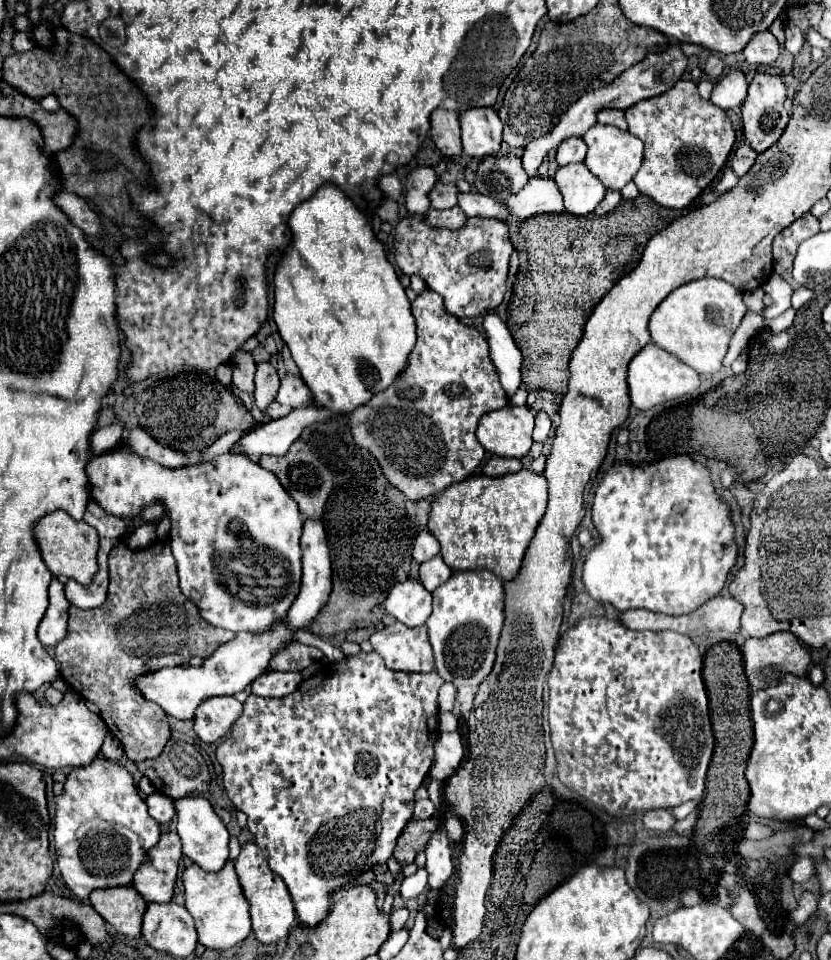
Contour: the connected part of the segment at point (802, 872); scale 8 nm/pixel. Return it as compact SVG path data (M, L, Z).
M798 857L789 870L789 877L793 882L804 883L814 874L811 857Z

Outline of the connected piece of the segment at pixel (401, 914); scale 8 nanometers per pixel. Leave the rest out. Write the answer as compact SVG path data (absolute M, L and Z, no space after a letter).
M407 908L393 910L393 912L391 912L391 930L401 930L401 928L405 926L407 918L409 918L409 912L407 912Z

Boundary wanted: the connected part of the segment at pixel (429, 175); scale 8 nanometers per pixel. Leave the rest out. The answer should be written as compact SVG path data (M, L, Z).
M419 166L407 174L407 180L405 180L407 214L425 214L429 210L427 190L431 190L435 182L437 182L437 176L433 168L427 168L427 166Z

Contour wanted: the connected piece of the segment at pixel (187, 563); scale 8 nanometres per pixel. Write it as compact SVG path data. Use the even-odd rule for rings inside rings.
M121 446L117 450L93 456L91 462L87 464L87 478L91 484L91 500L95 500L107 514L123 518L125 522L129 522L127 526L131 526L135 520L139 520L139 514L143 510L147 510L147 506L153 504L161 504L167 510L167 516L171 518L171 548L173 548L173 556L177 560L177 570L179 570L179 586L181 592L199 606L201 616L219 628L231 630L231 632L239 632L239 630L251 630L251 632L263 632L269 630L277 620L283 620L289 606L293 604L293 600L299 594L299 584L301 584L301 550L299 550L299 538L301 538L301 530L303 530L303 518L299 508L295 506L293 498L283 490L283 486L279 486L279 480L265 468L259 468L257 462L237 456L237 454L221 454L215 460L207 462L207 464L197 464L197 466L183 466L183 468L165 468L159 462L151 460L151 458L143 458L139 454L135 454L131 448Z

